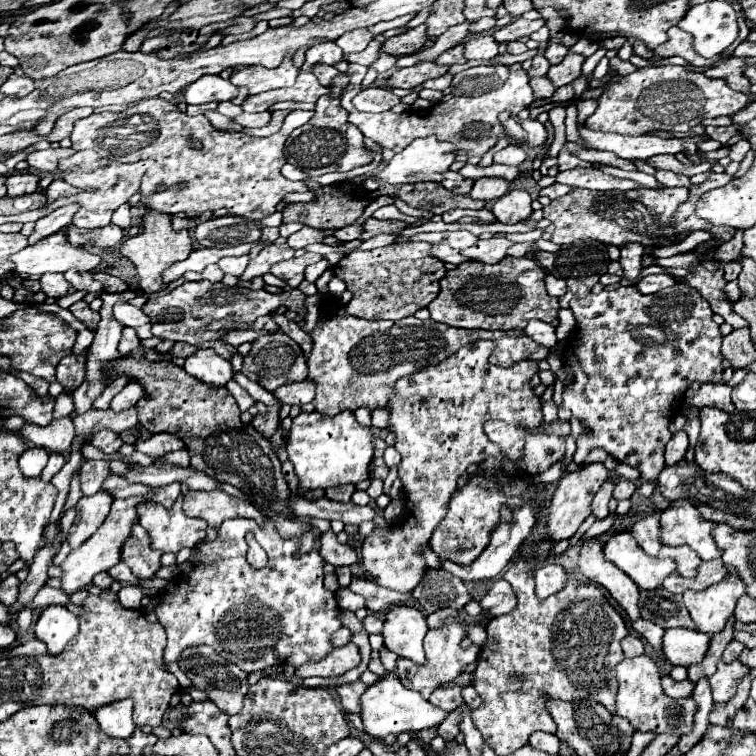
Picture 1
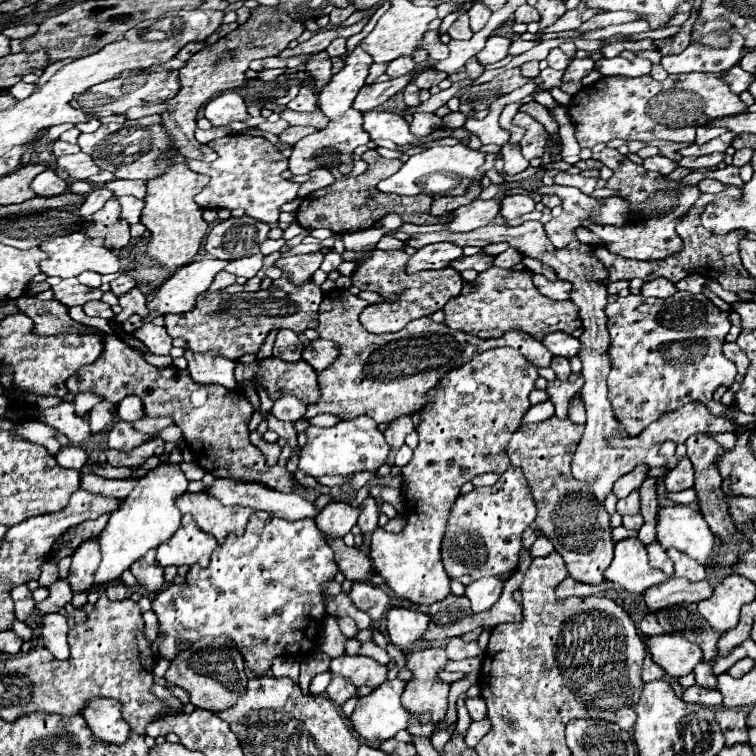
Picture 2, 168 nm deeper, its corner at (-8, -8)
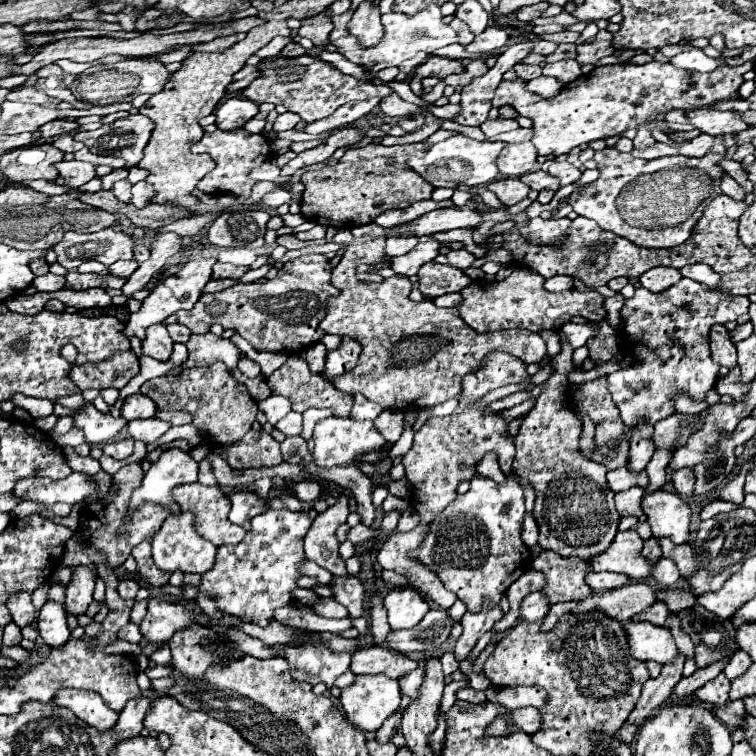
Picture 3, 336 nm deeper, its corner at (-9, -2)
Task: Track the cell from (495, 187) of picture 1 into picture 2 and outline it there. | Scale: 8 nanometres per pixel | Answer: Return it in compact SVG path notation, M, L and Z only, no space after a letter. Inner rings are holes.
M475 199L465 207L459 207L451 213L451 221L447 225L447 231L473 231L477 227L489 225L499 215L499 201L497 199Z

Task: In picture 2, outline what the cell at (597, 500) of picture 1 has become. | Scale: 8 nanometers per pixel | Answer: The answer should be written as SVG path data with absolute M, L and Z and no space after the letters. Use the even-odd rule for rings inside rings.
M637 465L633 471L629 471L627 475L623 475L623 477L619 477L617 481L615 481L615 485L613 485L613 493L617 495L617 497L627 497L633 489L637 489L641 483L643 483L643 479L647 477L647 471L649 471L649 467L647 465Z

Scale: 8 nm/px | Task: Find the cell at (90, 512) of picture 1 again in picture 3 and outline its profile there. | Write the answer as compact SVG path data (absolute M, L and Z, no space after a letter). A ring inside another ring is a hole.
M76 567L72 573L72 581L66 587L66 611L80 615L86 613L92 603L92 591L96 585L96 573L90 567Z

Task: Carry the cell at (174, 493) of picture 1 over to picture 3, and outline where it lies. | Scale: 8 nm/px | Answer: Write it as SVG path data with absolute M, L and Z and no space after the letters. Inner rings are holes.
M168 449L160 455L156 463L146 471L142 485L132 493L130 511L136 511L142 503L158 503L170 509L170 513L180 513L180 507L172 503L170 489L182 483L194 483L198 477L198 463L182 449Z

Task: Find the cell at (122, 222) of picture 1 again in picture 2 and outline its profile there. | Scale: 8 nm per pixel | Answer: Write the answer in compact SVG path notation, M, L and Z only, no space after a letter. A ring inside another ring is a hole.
M121 197L119 199L121 207L123 207L123 219L127 219L127 223L139 223L139 211L143 209L143 199L135 199L135 197Z

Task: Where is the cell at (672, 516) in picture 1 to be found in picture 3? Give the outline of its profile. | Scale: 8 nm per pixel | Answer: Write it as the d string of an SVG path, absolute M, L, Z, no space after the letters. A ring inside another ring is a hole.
M654 491L644 495L642 509L648 517L654 537L670 537L674 543L690 541L692 509L676 493Z

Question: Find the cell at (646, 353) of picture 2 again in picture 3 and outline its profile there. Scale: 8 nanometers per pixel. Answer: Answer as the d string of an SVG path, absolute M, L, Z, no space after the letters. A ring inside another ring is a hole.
M682 279L676 285L672 285L670 289L660 291L660 293L652 293L644 287L638 287L634 297L624 299L624 305L620 309L623 323L620 331L626 334L623 335L626 343L634 346L632 349L634 363L608 375L608 391L612 393L612 399L616 407L620 409L620 417L624 425L634 427L638 425L640 419L654 425L656 421L670 417L674 413L676 395L686 395L696 403L704 401L706 393L714 387L718 379L718 371L720 371L718 363L714 363L710 355L710 327L714 323L724 325L730 319L734 321L738 315L748 311L748 305L750 305L748 297L740 297L740 295L734 297L722 291L710 291L706 285L692 281L692 279Z

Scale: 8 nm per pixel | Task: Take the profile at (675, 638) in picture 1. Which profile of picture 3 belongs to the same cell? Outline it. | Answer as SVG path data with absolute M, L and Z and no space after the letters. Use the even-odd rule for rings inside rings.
M626 623L626 633L632 657L636 659L666 665L678 657L674 637L666 627L656 627L652 623Z

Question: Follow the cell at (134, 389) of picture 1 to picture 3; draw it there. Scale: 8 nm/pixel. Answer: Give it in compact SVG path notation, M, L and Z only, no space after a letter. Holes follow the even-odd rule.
M136 393L136 395L130 395L124 399L122 417L128 421L148 419L148 417L154 417L154 413L156 413L156 405L142 393Z

